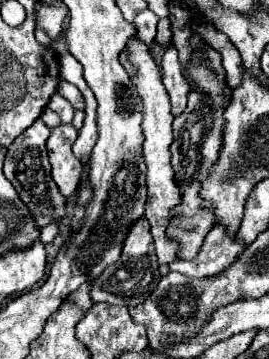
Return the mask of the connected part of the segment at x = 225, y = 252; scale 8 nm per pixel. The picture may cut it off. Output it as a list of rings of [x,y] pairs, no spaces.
[[[218,223],[206,235],[204,247],[200,249],[194,261],[174,261],[170,269],[190,277],[218,275],[236,261],[236,255],[240,255],[240,251],[244,251],[244,243],[238,237],[230,237],[228,229],[224,229],[224,225]]]

